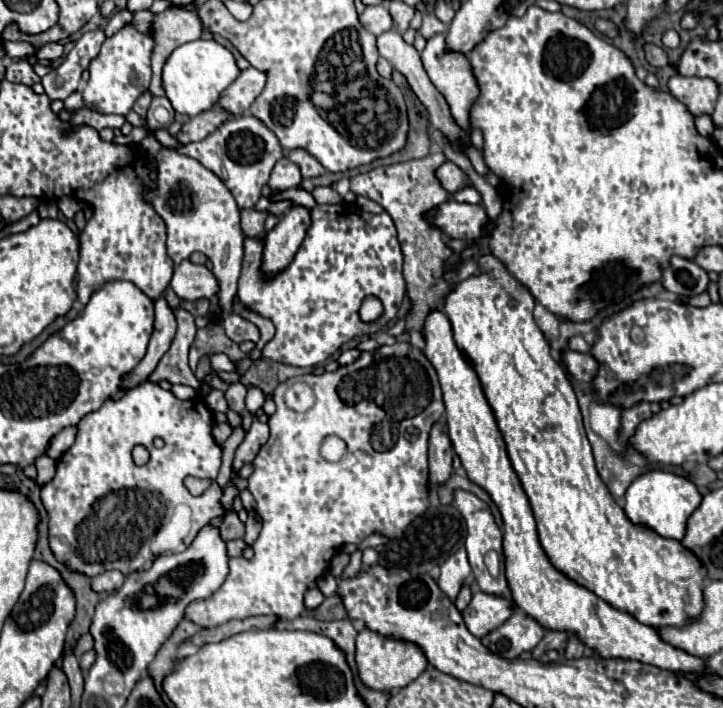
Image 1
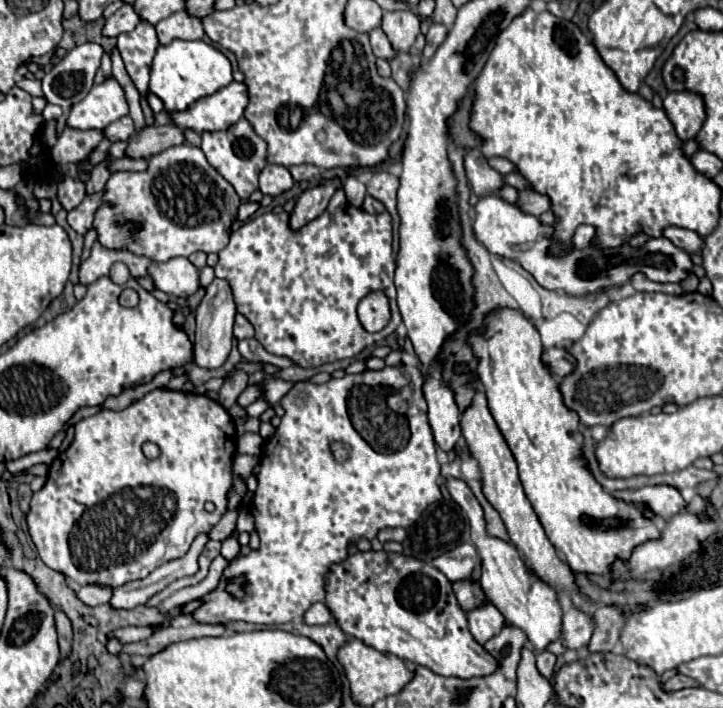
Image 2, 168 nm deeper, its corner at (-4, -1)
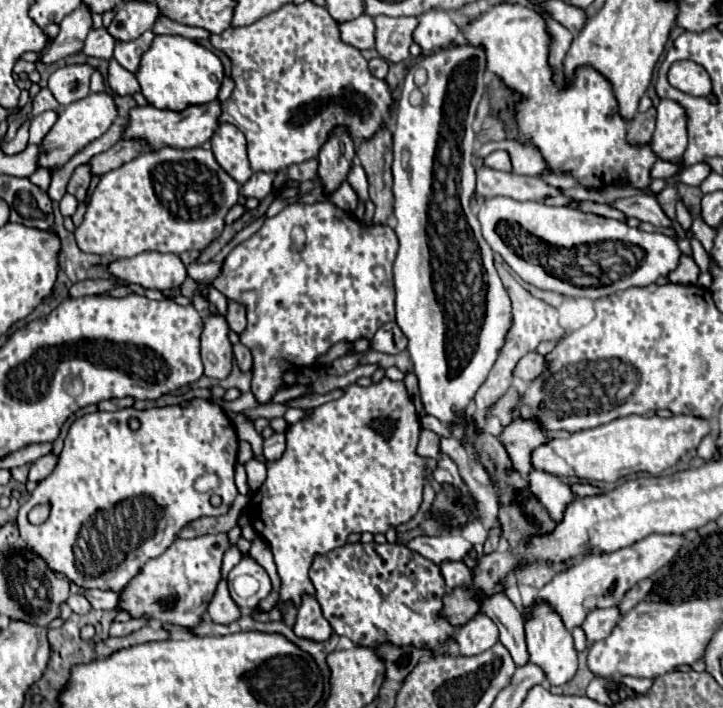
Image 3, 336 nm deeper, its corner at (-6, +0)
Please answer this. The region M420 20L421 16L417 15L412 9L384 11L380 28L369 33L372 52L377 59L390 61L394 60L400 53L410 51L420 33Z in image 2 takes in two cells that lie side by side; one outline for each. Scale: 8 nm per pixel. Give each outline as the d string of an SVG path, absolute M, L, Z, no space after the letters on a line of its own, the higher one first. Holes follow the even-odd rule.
M412 9L384 11L380 28L395 50L400 53L410 51L420 33L421 16Z
M377 28L369 33L370 44L372 46L372 52L377 57L383 60L394 60L395 57L400 55L398 50L393 48L389 38L387 38L382 28Z

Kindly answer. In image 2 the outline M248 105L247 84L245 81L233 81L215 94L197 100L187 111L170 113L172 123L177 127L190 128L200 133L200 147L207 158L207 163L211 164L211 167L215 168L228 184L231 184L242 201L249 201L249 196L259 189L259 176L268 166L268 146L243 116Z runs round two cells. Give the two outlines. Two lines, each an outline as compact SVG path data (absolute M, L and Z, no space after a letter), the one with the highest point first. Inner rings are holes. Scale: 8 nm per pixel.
M233 81L215 94L197 100L185 112L170 113L172 123L197 133L227 130L240 122L249 105L249 92L245 81Z
M245 117L227 130L202 132L200 136L200 147L207 158L207 163L211 164L211 167L215 168L223 176L223 179L227 180L228 184L231 184L236 195L239 195L239 199L249 201L249 196L259 189L261 171L268 166L268 146L263 137L255 132L253 125Z

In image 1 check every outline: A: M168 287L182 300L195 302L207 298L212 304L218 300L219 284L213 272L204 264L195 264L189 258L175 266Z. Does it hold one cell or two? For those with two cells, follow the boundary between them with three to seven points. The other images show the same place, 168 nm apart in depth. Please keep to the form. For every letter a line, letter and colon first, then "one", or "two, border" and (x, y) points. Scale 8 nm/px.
A: one

